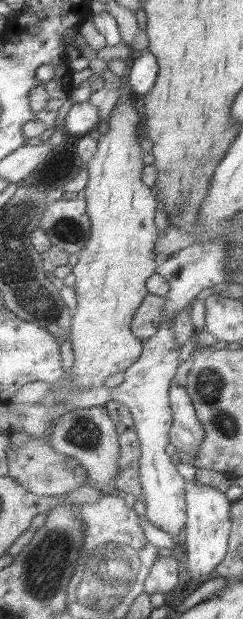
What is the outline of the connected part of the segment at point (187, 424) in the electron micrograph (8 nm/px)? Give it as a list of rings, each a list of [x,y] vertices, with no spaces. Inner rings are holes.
[[[191,354],[183,364],[171,384],[171,408],[174,414],[170,443],[176,450],[196,453],[205,440],[205,429],[197,415],[192,398],[189,396],[188,378],[196,356]]]

